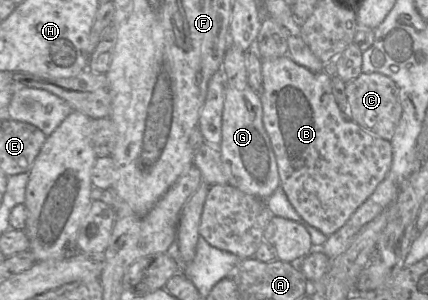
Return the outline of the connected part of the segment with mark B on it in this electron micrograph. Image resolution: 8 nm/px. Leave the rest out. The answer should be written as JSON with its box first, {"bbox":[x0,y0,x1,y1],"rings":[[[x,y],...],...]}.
{"bbox":[262,56,392,236],"rings":[[[289,56],[262,59],[263,125],[276,158],[280,186],[296,212],[326,236],[340,229],[375,191],[392,164],[390,141],[346,120],[332,91],[332,77],[326,72],[313,73],[295,63]]]}

